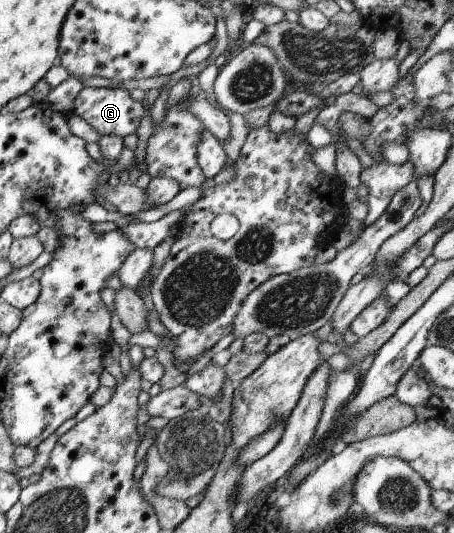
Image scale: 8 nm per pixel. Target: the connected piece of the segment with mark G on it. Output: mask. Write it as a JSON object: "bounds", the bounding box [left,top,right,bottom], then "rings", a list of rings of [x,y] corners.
{"bounds":[72,87,143,139],"rings":[[[84,87],[78,96],[74,98],[72,104],[73,114],[86,121],[86,124],[90,124],[99,136],[104,134],[114,134],[121,139],[128,134],[134,134],[136,128],[138,128],[138,122],[142,118],[143,107],[141,102],[134,101],[128,91],[124,88],[92,88]]]}

